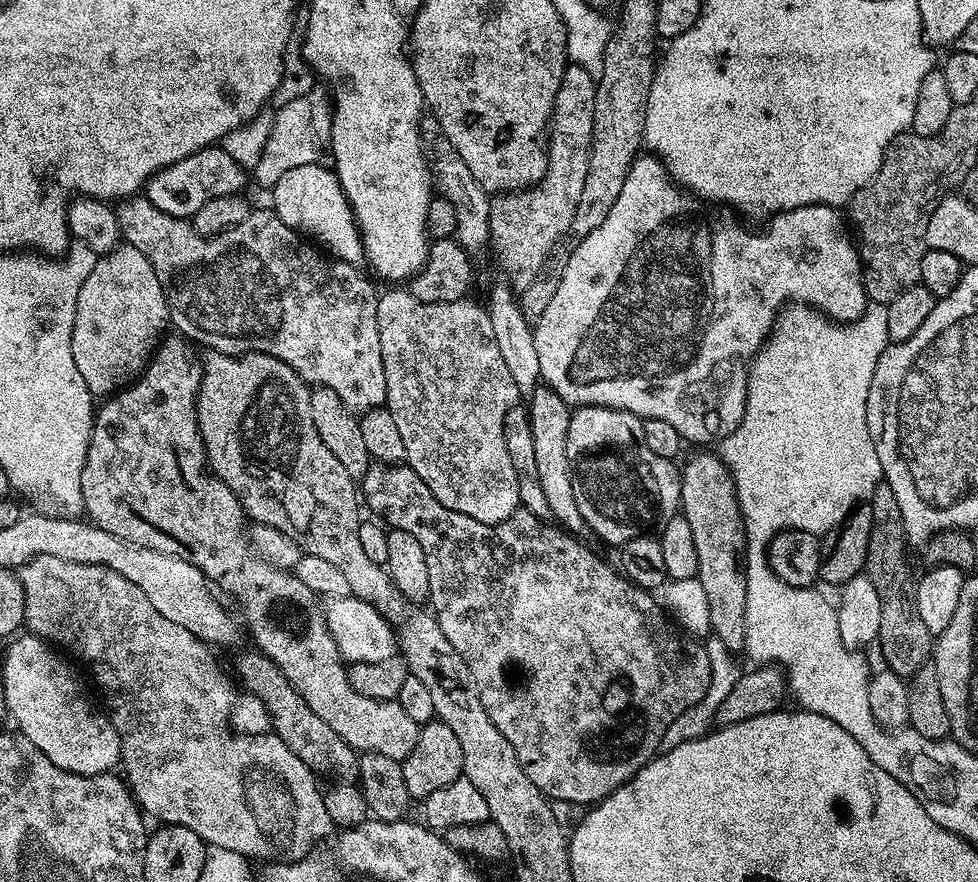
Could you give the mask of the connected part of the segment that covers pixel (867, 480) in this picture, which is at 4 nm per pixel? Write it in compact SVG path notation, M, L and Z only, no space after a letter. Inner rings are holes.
M869 303L867 307L864 309L864 313L860 316L858 320L853 320L847 326L840 322L833 322L828 319L827 316L821 314L817 309L811 306L788 306L781 311L780 315L776 317L776 324L772 327L772 334L768 337L764 342L764 347L760 349L759 352L756 353L755 360L752 361L752 367L748 369L748 397L746 398L746 406L744 407L744 417L742 418L742 422L740 425L733 430L733 432L728 435L724 440L719 441L718 444L718 455L721 460L724 461L725 466L730 470L730 474L734 478L734 482L736 483L736 497L738 498L738 502L740 503L740 514L744 518L744 534L746 537L746 571L748 573L748 577L746 578L746 642L744 643L744 652L746 656L749 656L750 659L756 660L757 665L760 666L779 666L786 673L786 688L790 693L791 699L792 696L795 700L795 703L799 705L802 709L806 704L808 706L804 710L805 712L813 712L814 714L822 714L826 718L830 718L834 722L838 722L838 726L842 726L842 730L846 730L846 734L850 734L850 738L854 738L854 742L858 742L858 746L862 746L862 750L866 750L866 754L877 764L878 766L882 766L882 770L886 770L886 774L890 774L893 778L895 778L898 782L902 782L902 786L906 786L909 788L911 792L915 792L917 796L923 798L924 800L933 800L934 798L934 790L936 790L936 778L932 776L930 778L930 772L934 770L934 766L926 766L926 758L924 758L924 754L920 752L920 750L924 750L922 746L922 742L906 742L906 726L899 730L885 730L880 724L877 723L874 714L871 712L870 706L870 694L868 693L869 681L870 681L870 671L868 672L868 664L866 661L860 657L861 653L856 650L850 650L847 646L844 645L842 638L840 637L840 626L838 624L838 618L836 617L836 608L834 607L833 601L832 604L827 600L826 597L823 596L822 593L816 592L817 589L815 587L810 588L795 588L794 586L790 586L786 582L782 582L780 577L776 575L775 571L770 567L770 556L769 556L769 548L770 545L775 541L776 537L780 535L781 532L814 532L817 534L825 534L824 532L831 533L833 529L837 526L844 523L848 518L849 512L852 511L853 508L857 507L861 502L867 501L869 497L871 497L872 491L876 489L876 485L881 483L882 473L880 470L880 463L878 462L878 454L876 453L876 447L874 446L874 442L870 438L870 430L868 429L868 423L866 422L866 398L870 394L870 382L874 378L874 370L878 366L878 358L883 354L885 348L888 347L890 341L888 338L888 331L886 330L886 314L888 313L887 307L882 304ZM920 752L920 768L916 768L916 774L912 774L912 770L908 770L908 762L916 756Z

